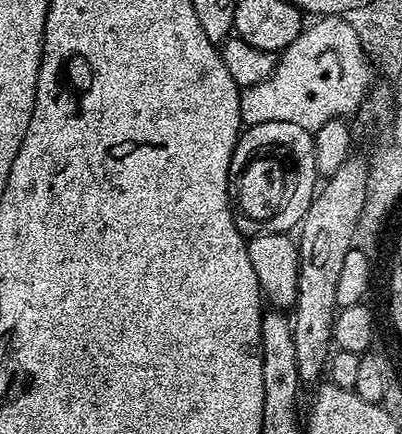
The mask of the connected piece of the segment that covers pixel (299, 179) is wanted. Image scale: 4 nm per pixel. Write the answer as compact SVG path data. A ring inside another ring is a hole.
M293 122L250 125L240 135L231 155L227 190L231 193L235 225L244 237L263 232L287 234L298 229L317 191L314 135L301 126L293 126Z

